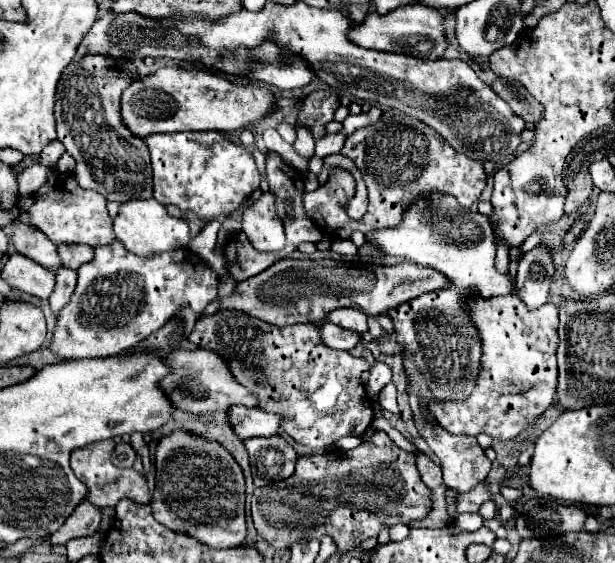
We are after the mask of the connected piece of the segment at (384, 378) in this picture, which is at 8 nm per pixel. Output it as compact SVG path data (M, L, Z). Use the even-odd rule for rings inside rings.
M374 362L374 366L370 368L370 378L368 378L368 382L366 382L366 392L368 392L370 396L380 394L382 388L384 388L386 384L390 384L390 382L392 382L390 368L388 368L386 364L382 364L382 362Z

